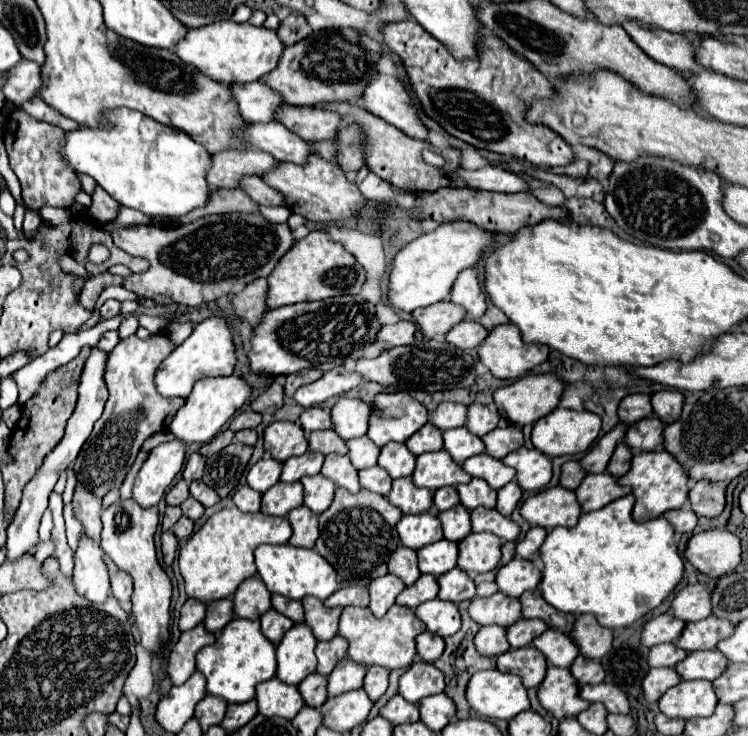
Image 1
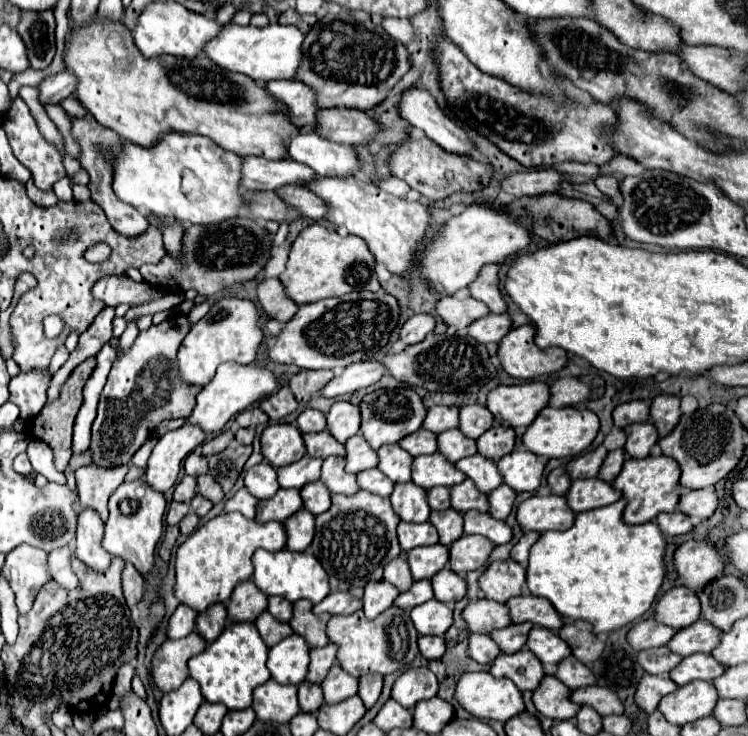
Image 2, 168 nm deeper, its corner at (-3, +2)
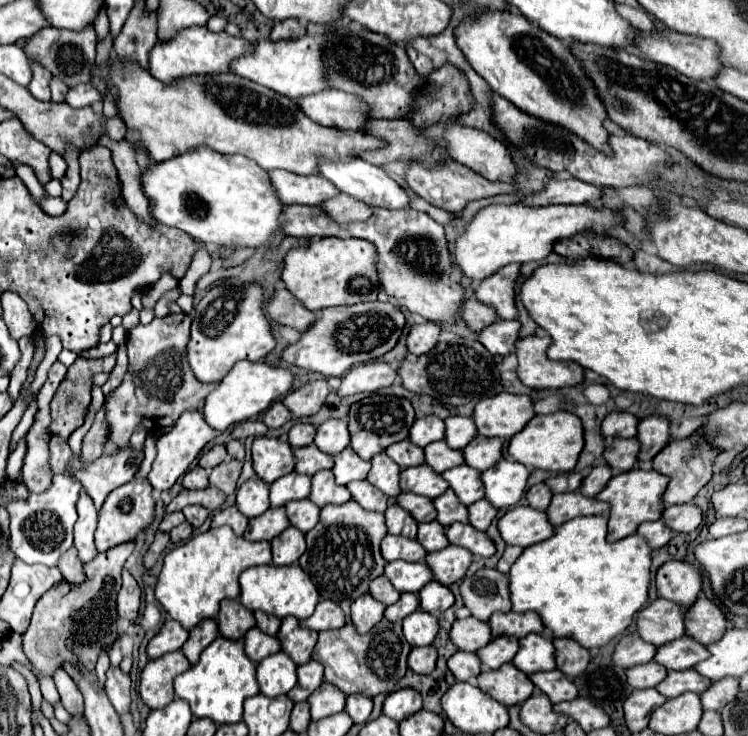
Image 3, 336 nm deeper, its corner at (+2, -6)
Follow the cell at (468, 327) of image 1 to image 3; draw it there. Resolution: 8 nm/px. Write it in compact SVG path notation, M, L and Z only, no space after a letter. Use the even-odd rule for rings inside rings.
M496 320L494 324L486 326L478 334L478 340L488 352L506 356L506 354L514 352L514 342L518 340L518 330L520 330L518 320Z

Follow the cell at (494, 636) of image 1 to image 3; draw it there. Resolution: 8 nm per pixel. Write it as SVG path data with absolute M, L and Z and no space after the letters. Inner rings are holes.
M458 650L450 660L448 660L450 672L456 676L456 680L468 680L472 676L478 676L482 672L482 662L476 656L476 652L462 652Z

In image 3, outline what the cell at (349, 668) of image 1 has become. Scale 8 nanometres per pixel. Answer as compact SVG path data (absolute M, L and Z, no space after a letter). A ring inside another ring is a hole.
M322 682L308 698L310 702L310 712L312 712L312 720L320 720L326 716L332 716L336 712L344 710L344 702L346 702L346 694L342 690L338 690L336 686L330 686L328 682Z

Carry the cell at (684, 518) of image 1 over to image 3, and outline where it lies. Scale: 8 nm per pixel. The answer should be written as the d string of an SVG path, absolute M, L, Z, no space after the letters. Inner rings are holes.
M662 520L644 522L644 524L638 526L638 532L648 540L650 548L662 548L662 546L666 546L666 544L672 540L672 536L674 536L674 532L672 532Z

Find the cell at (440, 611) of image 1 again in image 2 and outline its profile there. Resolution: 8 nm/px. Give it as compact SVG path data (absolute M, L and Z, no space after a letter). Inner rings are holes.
M427 600L411 610L411 620L419 634L435 634L443 636L453 624L453 610L439 600Z

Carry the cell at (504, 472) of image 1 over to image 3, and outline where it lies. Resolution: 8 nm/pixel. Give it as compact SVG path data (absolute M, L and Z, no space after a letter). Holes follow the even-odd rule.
M462 464L462 466L456 466L456 468L442 472L442 476L446 478L446 482L456 492L456 496L460 498L462 504L470 506L476 500L484 498L484 484L482 484L478 470Z

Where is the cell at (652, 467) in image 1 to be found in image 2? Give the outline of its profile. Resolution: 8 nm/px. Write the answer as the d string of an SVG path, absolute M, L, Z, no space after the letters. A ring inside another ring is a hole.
M647 456L643 460L625 460L621 474L615 478L613 486L623 494L627 506L623 510L623 522L645 524L651 522L659 512L673 512L677 508L681 486L679 486L679 466L669 456Z

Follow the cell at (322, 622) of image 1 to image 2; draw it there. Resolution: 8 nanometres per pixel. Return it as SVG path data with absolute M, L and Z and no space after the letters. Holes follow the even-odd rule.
M299 600L297 604L293 604L293 618L289 620L289 626L293 628L295 634L301 634L301 638L305 638L309 648L319 648L329 644L325 626L331 616L329 614L317 616L311 612L311 608L313 604L307 600Z

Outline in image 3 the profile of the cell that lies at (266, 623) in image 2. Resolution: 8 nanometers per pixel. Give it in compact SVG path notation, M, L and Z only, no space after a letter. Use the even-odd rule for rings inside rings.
M258 628L248 630L248 634L244 636L244 646L246 646L246 654L252 662L260 662L270 654L280 652L280 640L276 636L268 636L264 632L260 632Z

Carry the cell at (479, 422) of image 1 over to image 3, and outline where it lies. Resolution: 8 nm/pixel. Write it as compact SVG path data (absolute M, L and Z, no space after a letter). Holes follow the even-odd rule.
M450 416L446 418L446 442L454 450L466 448L478 436L478 428L472 418Z

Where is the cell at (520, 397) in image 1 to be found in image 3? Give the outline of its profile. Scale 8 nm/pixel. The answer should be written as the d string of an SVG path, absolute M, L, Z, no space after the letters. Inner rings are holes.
M496 394L484 398L474 408L474 422L478 434L498 436L502 440L512 438L534 418L534 404L530 396L522 394Z

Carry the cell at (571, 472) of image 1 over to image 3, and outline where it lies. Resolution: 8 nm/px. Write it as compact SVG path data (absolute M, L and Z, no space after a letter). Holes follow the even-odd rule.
M542 482L542 484L532 486L528 490L526 498L528 498L528 504L534 506L536 510L546 510L550 506L550 502L552 502L552 490L548 488L548 484Z

